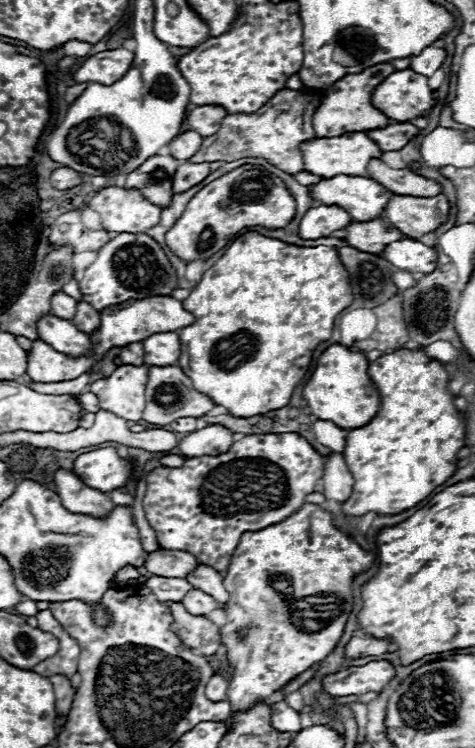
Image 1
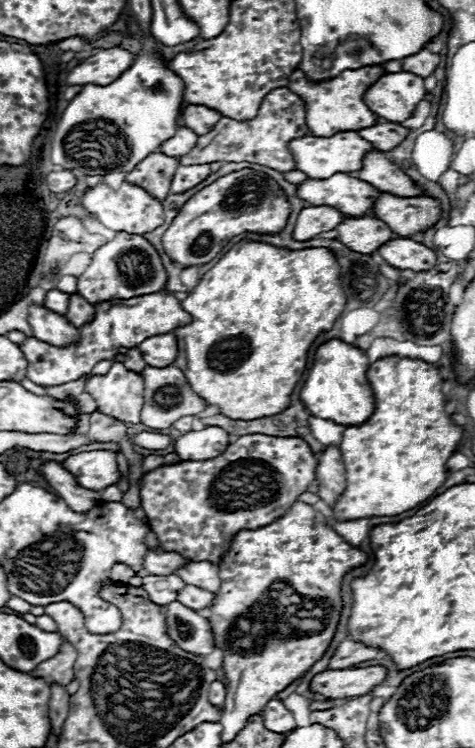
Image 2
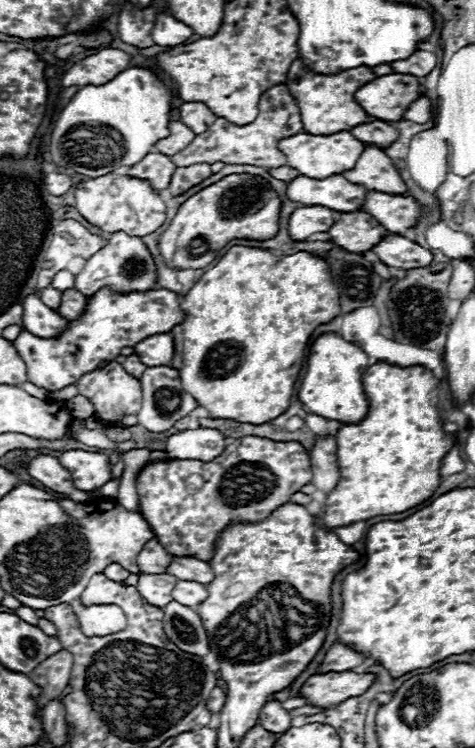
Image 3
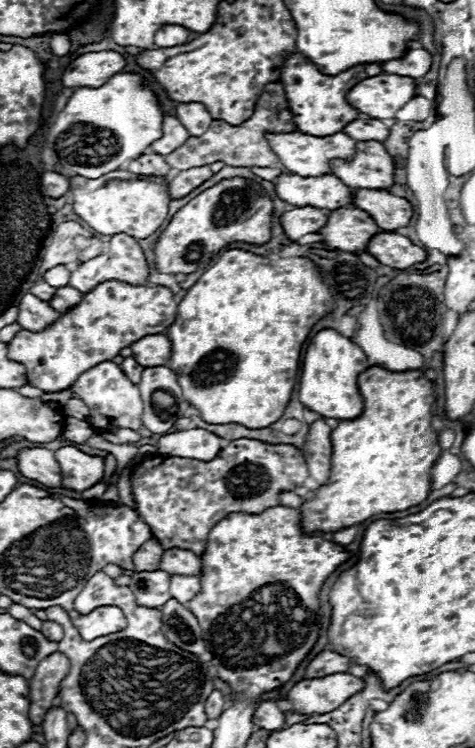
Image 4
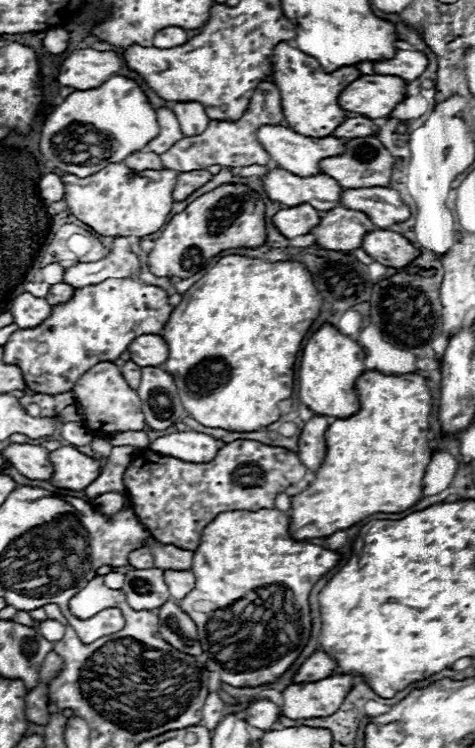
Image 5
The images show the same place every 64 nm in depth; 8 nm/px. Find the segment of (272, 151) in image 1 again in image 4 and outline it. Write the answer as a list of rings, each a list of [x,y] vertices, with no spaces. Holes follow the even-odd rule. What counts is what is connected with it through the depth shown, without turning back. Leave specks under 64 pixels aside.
[[[280,82],[266,84],[258,102],[252,118],[240,126],[232,126],[224,120],[214,120],[210,128],[202,136],[192,136],[188,138],[178,150],[172,154],[164,156],[166,162],[174,170],[188,170],[194,166],[208,166],[212,162],[224,162],[226,166],[272,166],[278,164],[276,154],[272,152],[268,140],[264,134],[280,134],[280,132],[296,132],[298,126],[294,124],[294,114],[288,108],[288,98],[284,92],[284,86]]]

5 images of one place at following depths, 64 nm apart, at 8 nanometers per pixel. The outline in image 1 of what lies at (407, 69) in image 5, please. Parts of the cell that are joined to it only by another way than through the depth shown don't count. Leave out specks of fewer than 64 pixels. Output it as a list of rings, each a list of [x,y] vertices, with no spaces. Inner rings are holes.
[[[428,46],[418,56],[410,58],[410,70],[418,72],[418,74],[424,74],[424,76],[432,76],[442,66],[444,60],[446,60],[446,50],[444,48]]]

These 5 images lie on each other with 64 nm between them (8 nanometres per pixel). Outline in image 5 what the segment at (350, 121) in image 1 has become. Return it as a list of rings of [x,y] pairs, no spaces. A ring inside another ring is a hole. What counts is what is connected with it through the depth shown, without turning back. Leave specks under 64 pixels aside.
[[[284,42],[274,48],[272,62],[274,62],[272,82],[280,90],[282,110],[284,110],[288,126],[294,132],[304,134],[304,136],[312,136],[312,138],[330,136],[332,130],[336,130],[336,126],[340,126],[340,122],[346,120],[346,112],[340,108],[338,96],[340,96],[340,90],[344,90],[344,86],[348,86],[356,78],[360,78],[358,68],[346,66],[346,68],[340,68],[332,74],[326,74],[326,72],[322,72],[316,58],[312,58],[296,48],[290,48]]]

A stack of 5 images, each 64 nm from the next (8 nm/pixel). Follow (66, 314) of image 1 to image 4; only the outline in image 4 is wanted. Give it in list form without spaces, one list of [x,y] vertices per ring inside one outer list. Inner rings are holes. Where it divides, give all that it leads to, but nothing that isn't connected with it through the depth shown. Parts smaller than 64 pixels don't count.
[[[42,282],[42,284],[36,284],[36,286],[32,286],[32,288],[30,288],[30,292],[32,292],[32,294],[36,294],[40,300],[48,302],[50,298],[54,298],[54,294],[56,294],[56,288],[52,288],[52,286],[48,286],[46,282]]]

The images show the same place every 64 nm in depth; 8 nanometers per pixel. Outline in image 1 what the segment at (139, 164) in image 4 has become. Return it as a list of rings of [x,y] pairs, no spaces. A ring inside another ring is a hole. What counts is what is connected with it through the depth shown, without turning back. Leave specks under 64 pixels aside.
[[[152,156],[138,170],[128,174],[124,188],[136,188],[148,202],[168,208],[174,196],[172,180],[178,166],[180,162],[176,162],[172,156]]]

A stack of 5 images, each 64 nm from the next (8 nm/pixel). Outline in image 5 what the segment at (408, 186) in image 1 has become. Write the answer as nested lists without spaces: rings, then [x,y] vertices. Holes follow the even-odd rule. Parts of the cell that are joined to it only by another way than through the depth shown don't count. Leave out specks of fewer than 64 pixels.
[[[374,136],[348,140],[346,154],[324,158],[320,162],[322,172],[328,174],[328,176],[332,176],[342,188],[376,188],[376,186],[388,186],[390,178],[392,178],[392,166],[394,166],[392,154]]]

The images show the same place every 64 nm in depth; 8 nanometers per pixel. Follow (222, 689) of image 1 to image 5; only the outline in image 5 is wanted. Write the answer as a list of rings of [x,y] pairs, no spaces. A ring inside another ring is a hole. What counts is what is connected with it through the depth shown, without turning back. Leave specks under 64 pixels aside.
[[[214,692],[206,698],[206,704],[202,708],[202,724],[208,730],[214,730],[214,726],[222,720],[222,708],[224,708],[224,702],[218,692]]]

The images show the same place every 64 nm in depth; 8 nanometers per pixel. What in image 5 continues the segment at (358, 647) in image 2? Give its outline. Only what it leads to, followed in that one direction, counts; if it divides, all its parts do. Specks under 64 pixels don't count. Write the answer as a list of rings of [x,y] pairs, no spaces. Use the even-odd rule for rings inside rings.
[[[318,650],[318,652],[314,652],[314,654],[300,666],[298,674],[294,676],[294,682],[296,682],[296,684],[302,684],[302,682],[322,680],[322,678],[326,678],[334,668],[336,668],[336,660]]]

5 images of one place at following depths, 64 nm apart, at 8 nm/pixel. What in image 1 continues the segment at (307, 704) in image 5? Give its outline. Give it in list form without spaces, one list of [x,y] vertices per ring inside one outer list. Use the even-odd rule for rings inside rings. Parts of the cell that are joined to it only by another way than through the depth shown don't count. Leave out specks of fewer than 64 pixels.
[[[376,660],[364,666],[350,666],[346,670],[328,674],[322,682],[324,692],[330,696],[350,696],[350,694],[380,694],[396,676],[396,668],[390,660]]]

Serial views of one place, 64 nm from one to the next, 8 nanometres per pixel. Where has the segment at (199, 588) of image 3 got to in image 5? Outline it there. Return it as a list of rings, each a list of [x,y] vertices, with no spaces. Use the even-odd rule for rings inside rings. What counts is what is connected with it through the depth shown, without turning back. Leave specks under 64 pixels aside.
[[[164,570],[164,580],[168,582],[170,594],[176,600],[186,598],[186,594],[196,586],[196,578],[192,572],[176,572],[176,570]]]

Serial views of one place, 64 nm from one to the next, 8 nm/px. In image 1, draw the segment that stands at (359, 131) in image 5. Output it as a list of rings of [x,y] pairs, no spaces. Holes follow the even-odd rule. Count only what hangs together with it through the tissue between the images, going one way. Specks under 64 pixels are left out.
[[[404,122],[404,124],[388,124],[386,128],[370,130],[370,132],[368,132],[368,136],[370,136],[384,152],[402,150],[416,134],[420,134],[420,128],[416,128],[416,126],[410,124],[410,122]]]

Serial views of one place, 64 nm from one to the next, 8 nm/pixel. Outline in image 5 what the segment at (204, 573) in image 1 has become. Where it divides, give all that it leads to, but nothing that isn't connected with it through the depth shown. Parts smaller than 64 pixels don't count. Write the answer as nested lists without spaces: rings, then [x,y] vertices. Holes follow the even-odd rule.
[[[146,540],[148,546],[152,546],[154,554],[154,566],[160,570],[190,570],[192,568],[192,556],[190,550],[180,550],[176,546],[164,546],[156,540]]]

